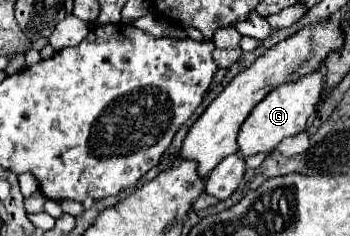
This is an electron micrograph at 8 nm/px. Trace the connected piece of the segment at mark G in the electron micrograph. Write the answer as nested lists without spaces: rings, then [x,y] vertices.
[[[311,72],[297,82],[281,84],[271,94],[267,94],[241,126],[241,132],[237,138],[239,156],[249,158],[255,154],[271,154],[283,138],[291,138],[303,132],[309,116],[315,112],[315,106],[321,100],[321,94],[323,94],[323,82],[319,72]]]

